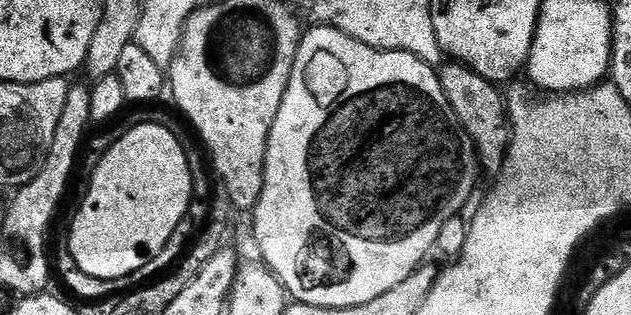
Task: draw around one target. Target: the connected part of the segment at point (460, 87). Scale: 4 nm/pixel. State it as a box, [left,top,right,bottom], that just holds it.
[440,61,509,173]

